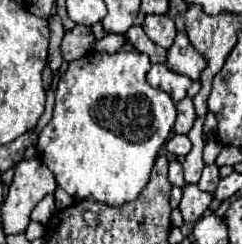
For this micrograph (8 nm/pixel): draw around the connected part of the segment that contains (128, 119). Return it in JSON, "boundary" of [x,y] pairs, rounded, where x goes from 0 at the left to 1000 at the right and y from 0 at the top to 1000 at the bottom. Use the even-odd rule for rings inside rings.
{"boundary":[[[496,205],[471,221],[364,213],[331,246],[289,254],[281,287],[256,303],[231,361],[215,492],[157,557],[157,648],[223,713],[240,762],[256,762],[289,803],[496,844],[554,820],[587,787],[595,754],[612,754],[645,631],[702,557],[727,492],[711,402],[603,336],[620,270],[620,238],[570,205]]]}

